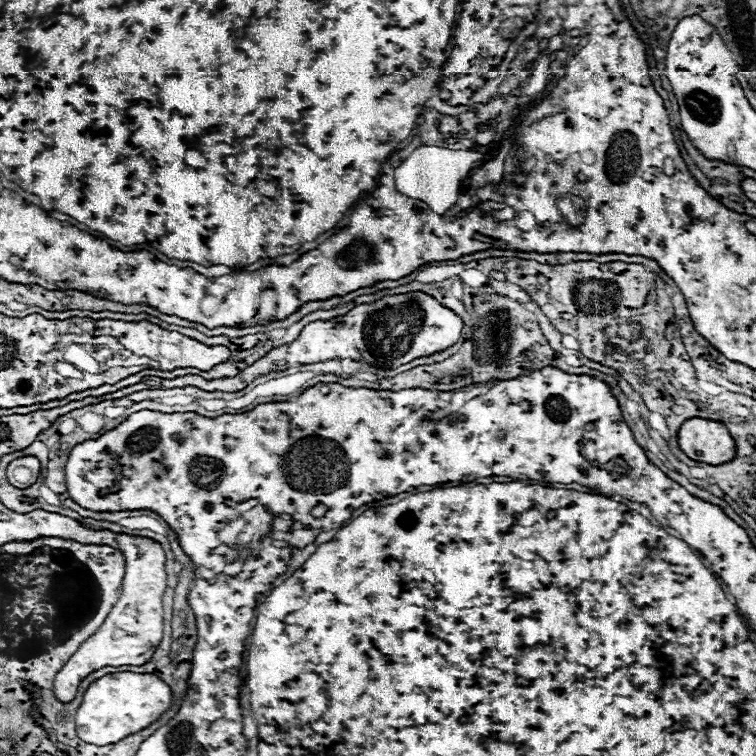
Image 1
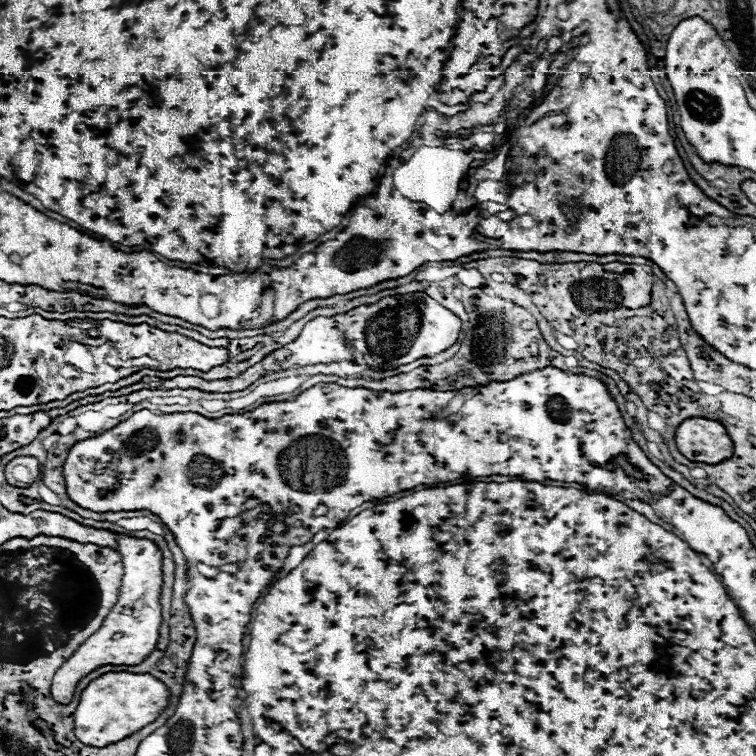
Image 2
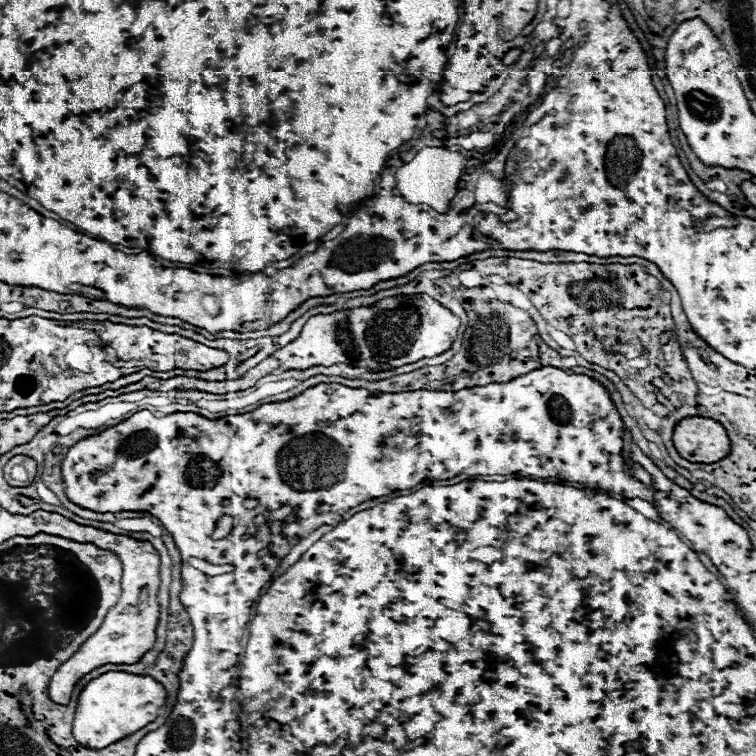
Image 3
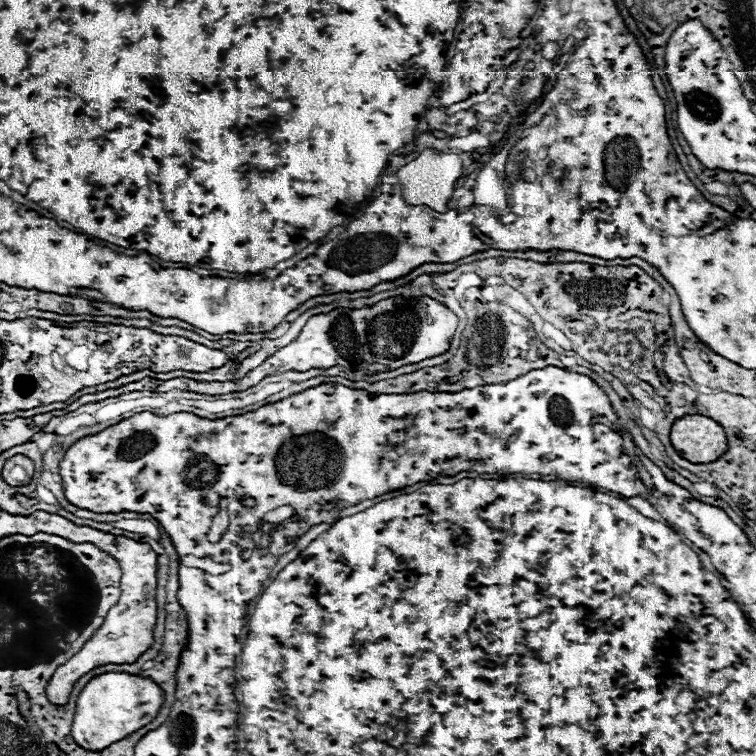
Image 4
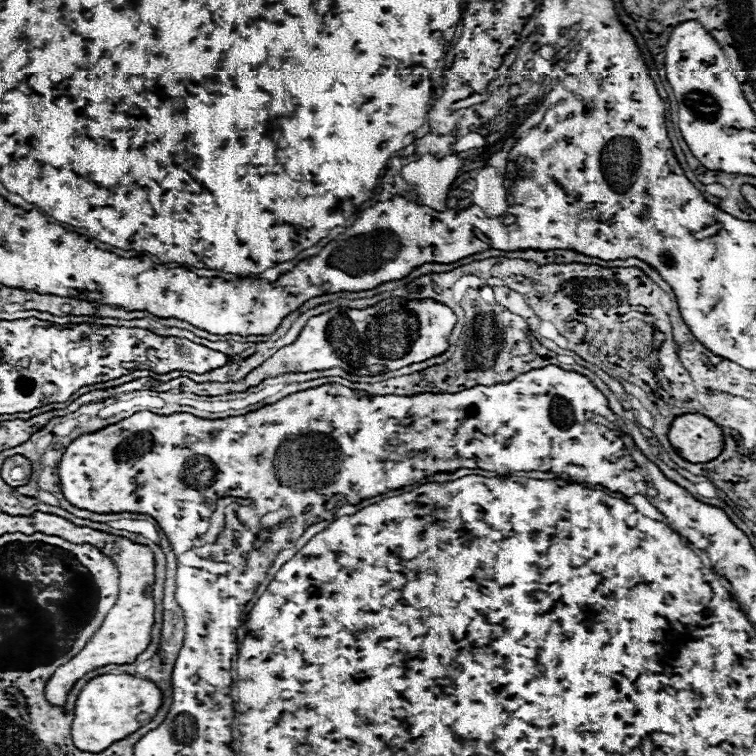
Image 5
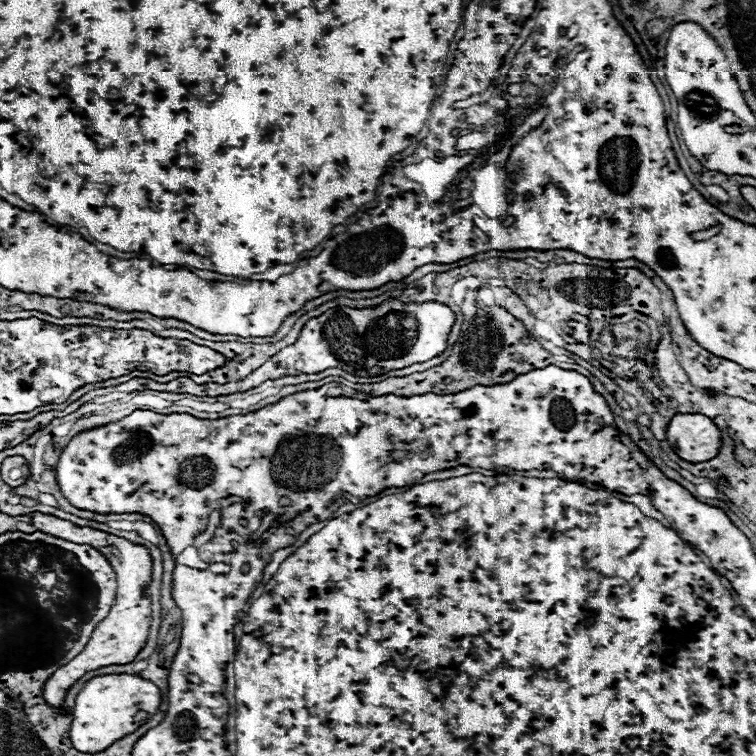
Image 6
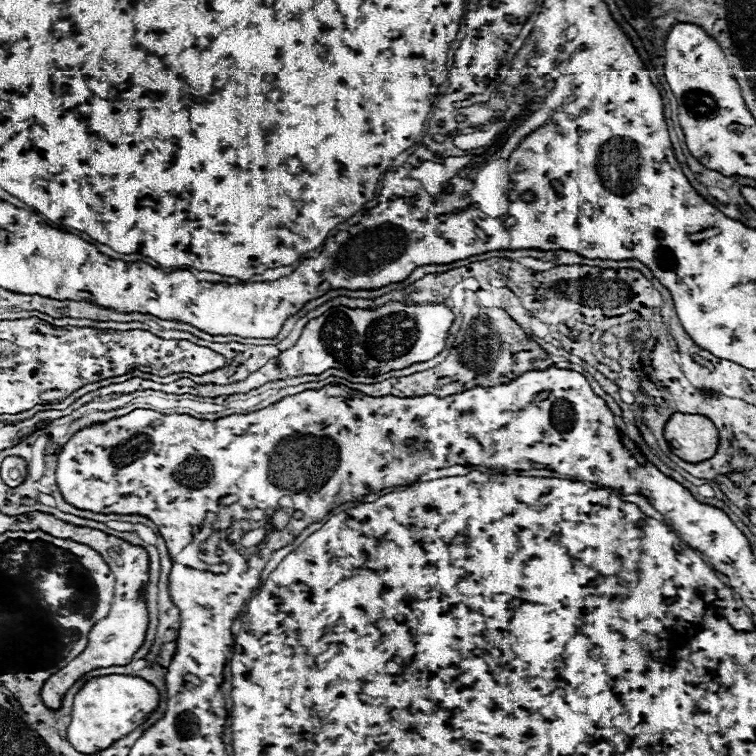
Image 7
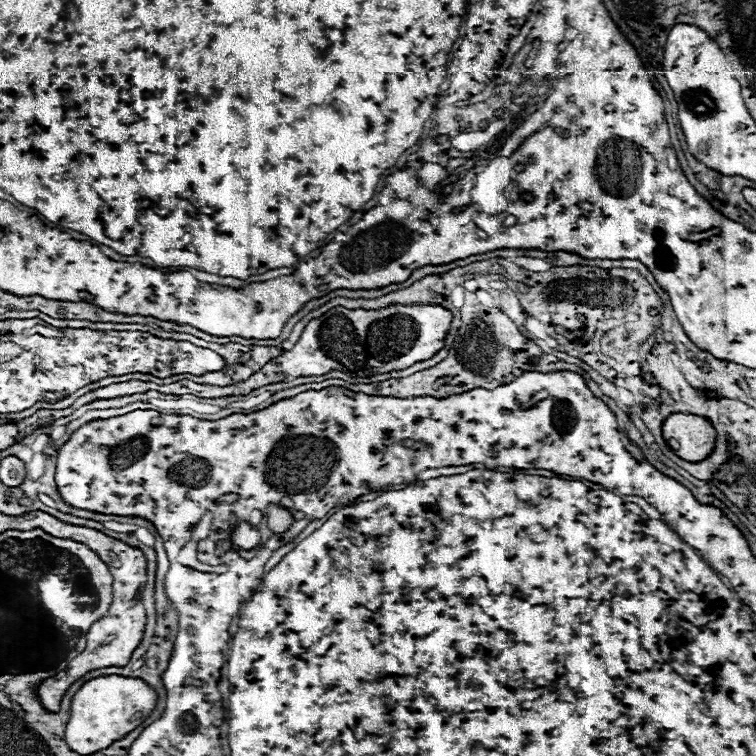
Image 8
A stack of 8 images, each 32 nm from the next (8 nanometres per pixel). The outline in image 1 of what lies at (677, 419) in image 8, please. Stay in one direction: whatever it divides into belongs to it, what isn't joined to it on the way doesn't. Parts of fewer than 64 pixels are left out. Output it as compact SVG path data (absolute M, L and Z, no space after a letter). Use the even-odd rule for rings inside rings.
M690 418L678 432L678 444L682 452L698 462L724 464L736 456L736 442L722 422Z

